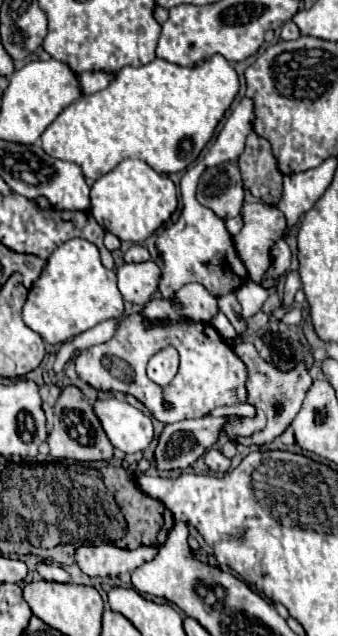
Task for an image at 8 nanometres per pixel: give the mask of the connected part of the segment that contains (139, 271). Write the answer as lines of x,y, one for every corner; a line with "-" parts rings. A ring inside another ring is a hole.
148,260
142,264
122,264
118,268
118,290
126,302
144,304
152,298
158,288
160,268
156,262

